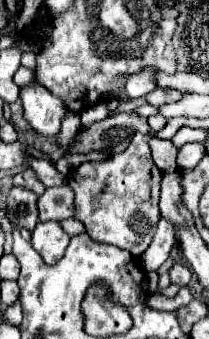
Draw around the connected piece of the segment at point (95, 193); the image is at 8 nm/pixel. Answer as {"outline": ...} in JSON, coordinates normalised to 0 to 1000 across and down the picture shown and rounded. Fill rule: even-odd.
{"outline":[[[636,395],[598,448],[493,478],[397,478],[349,501],[330,519],[330,549],[359,566],[349,643],[407,661],[445,708],[598,732],[636,755],[665,755],[703,737],[751,678],[770,525],[770,501],[722,472],[703,401]]]}

